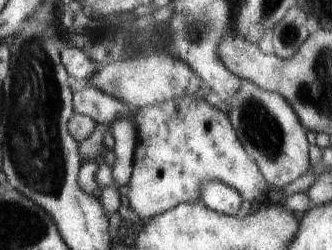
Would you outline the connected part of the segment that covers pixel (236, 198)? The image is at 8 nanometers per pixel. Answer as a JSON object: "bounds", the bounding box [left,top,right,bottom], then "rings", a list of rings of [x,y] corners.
{"bounds":[200,181,243,217],"rings":[[[221,181],[203,183],[200,197],[200,204],[215,212],[232,217],[240,214],[240,204],[242,204],[243,197],[236,189],[230,188],[229,185],[223,184]]]}

